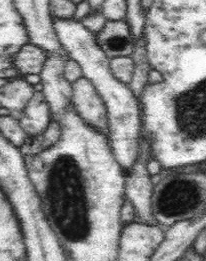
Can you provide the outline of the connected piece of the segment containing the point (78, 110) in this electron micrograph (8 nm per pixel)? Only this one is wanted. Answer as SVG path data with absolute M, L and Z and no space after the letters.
M85 76L72 83L71 104L74 114L80 118L80 122L95 133L102 135L108 149L113 152L111 128L109 128L105 102Z

